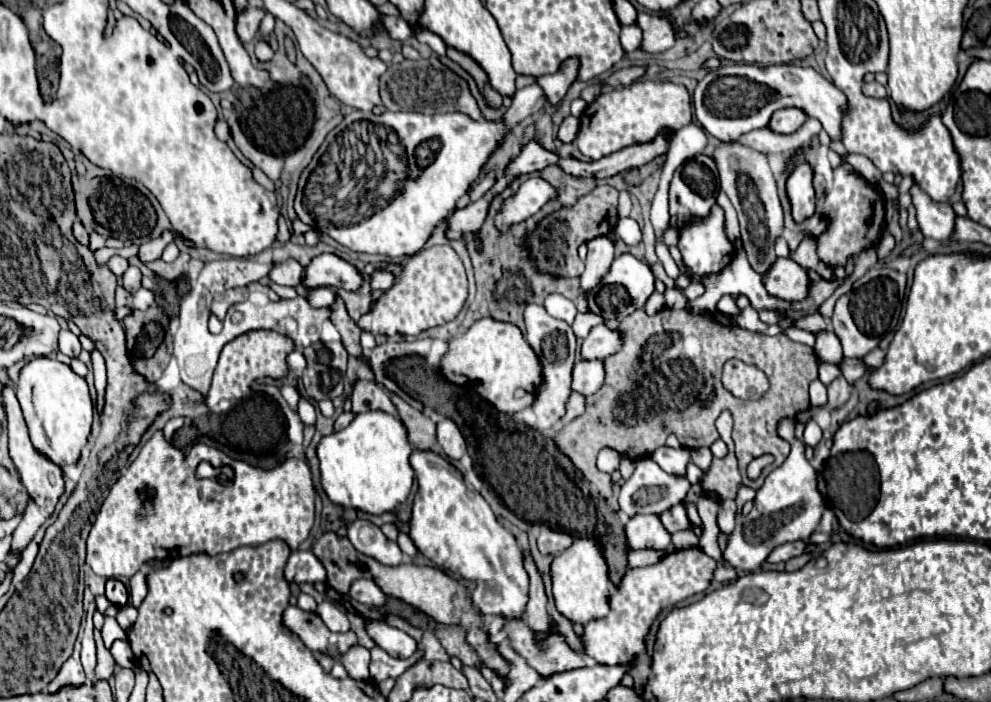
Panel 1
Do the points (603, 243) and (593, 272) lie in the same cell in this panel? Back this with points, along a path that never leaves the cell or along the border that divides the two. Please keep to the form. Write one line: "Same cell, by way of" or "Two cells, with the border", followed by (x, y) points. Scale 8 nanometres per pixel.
Same cell, by way of (595, 257)

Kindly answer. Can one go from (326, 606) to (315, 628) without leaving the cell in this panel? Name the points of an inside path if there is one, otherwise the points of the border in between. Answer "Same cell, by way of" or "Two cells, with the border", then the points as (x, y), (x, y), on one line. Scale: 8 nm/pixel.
Two cells, with the border (316, 612), (331, 631), (345, 633), (345, 631), (350, 630)

